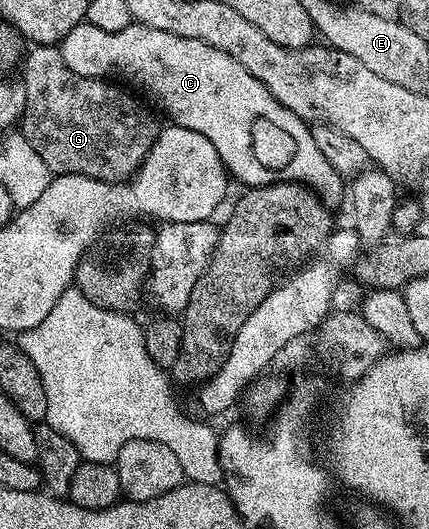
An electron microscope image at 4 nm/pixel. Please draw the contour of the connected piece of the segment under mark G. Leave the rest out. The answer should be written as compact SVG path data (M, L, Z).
M54 44L31 45L21 70L20 81L26 90L26 99L20 119L20 133L28 144L32 144L32 148L36 148L36 156L48 164L50 171L54 174L83 174L105 182L120 182L138 171L138 165L150 150L160 126L133 98L135 95L129 89L110 80L85 78L72 72L64 64L59 47Z

